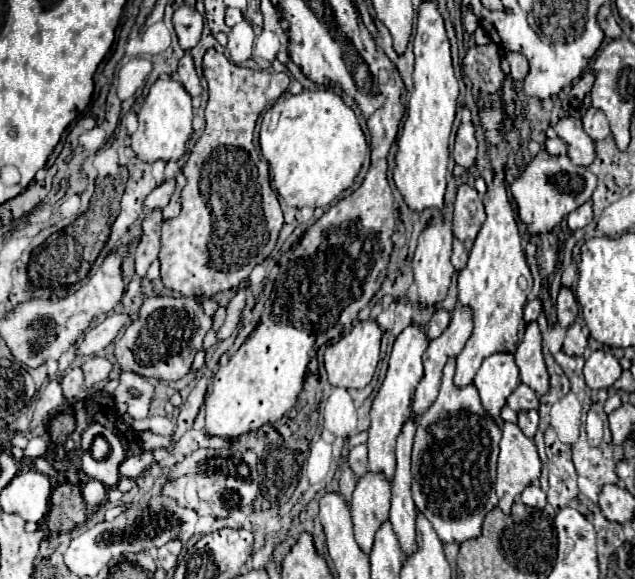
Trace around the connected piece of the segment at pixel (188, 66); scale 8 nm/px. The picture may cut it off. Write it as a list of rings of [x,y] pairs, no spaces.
[[[184,54],[182,60],[180,60],[180,66],[178,66],[178,76],[180,76],[180,82],[184,84],[186,92],[190,96],[200,96],[202,94],[202,84],[200,84],[200,76],[196,74],[196,68],[194,68],[194,60],[190,54]]]

